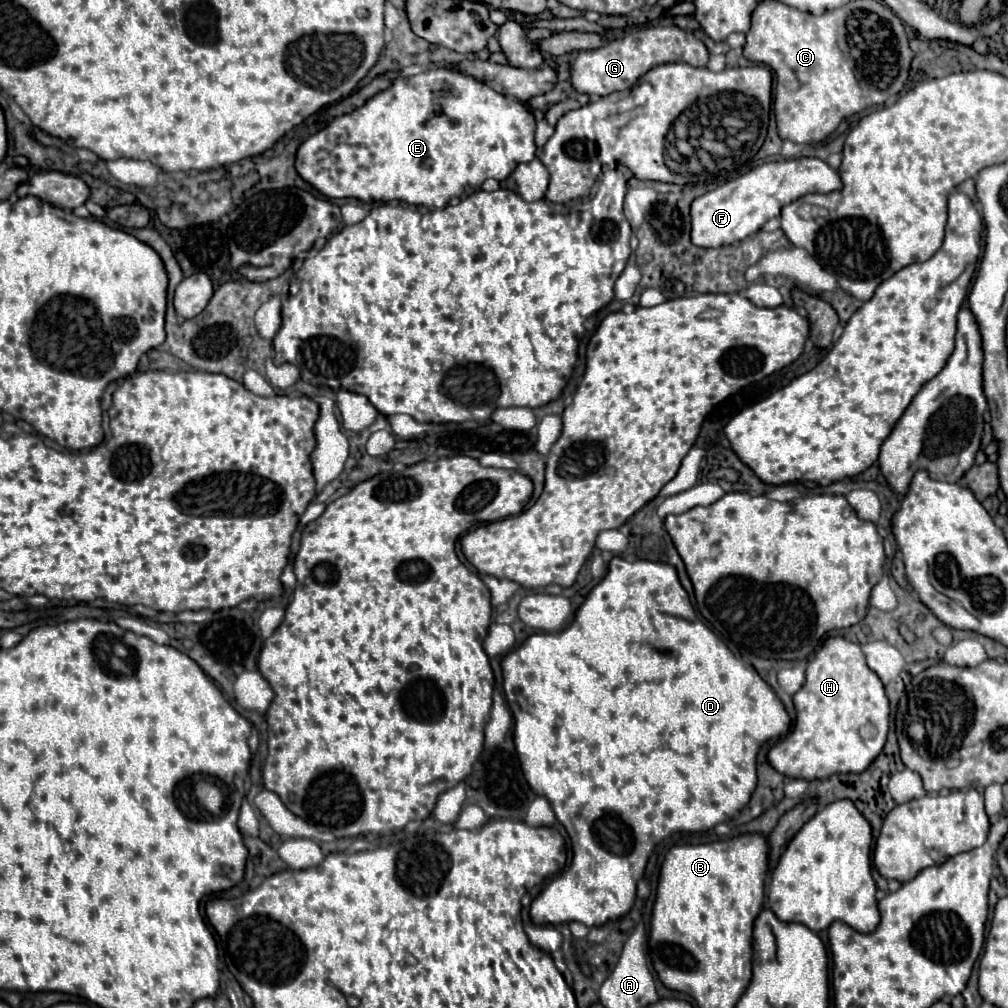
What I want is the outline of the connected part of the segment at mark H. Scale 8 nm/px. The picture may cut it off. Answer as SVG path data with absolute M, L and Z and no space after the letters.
M839 636L829 638L809 662L805 686L793 696L793 704L797 708L793 732L771 746L767 754L769 764L779 774L805 780L821 780L833 774L861 774L881 754L889 730L889 698L879 676L869 670L859 644Z

